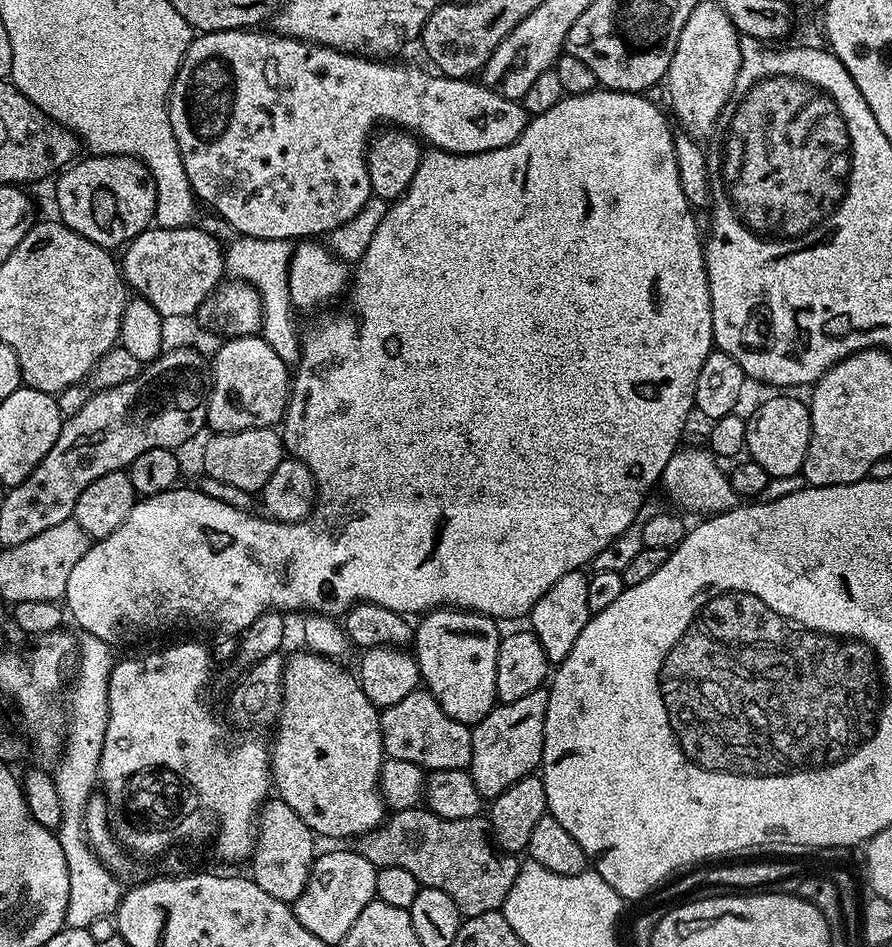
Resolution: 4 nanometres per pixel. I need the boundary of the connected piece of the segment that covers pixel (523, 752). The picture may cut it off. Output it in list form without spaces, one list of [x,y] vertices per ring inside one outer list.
[[[542,687],[526,694],[526,698],[518,698],[518,702],[509,704],[497,703],[486,718],[479,720],[472,728],[472,763],[470,771],[474,784],[486,798],[495,798],[502,794],[514,782],[524,776],[533,775],[541,767],[544,758],[544,723],[546,722],[546,706],[548,705],[548,688]]]

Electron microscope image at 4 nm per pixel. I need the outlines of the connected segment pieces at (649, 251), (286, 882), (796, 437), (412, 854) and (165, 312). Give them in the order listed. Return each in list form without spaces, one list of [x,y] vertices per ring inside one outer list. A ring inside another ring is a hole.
[[[597,90],[578,94],[565,95],[558,106],[550,106],[546,114],[538,114],[529,119],[522,134],[510,146],[499,148],[493,152],[479,152],[469,156],[459,156],[453,152],[428,150],[421,155],[418,174],[414,174],[414,182],[406,190],[406,194],[388,205],[386,218],[382,218],[378,230],[370,246],[366,246],[366,254],[355,261],[354,275],[346,292],[346,299],[339,305],[333,316],[324,316],[316,320],[302,332],[300,341],[300,362],[295,365],[294,375],[290,380],[288,406],[282,421],[282,435],[285,449],[291,459],[301,460],[310,470],[316,483],[316,506],[311,516],[298,524],[287,524],[274,520],[267,515],[255,516],[252,512],[243,512],[240,508],[231,508],[224,500],[216,496],[207,496],[204,492],[195,492],[192,488],[177,486],[171,492],[154,494],[137,499],[136,504],[126,514],[126,522],[114,530],[106,538],[89,543],[86,554],[74,562],[74,570],[70,570],[70,578],[66,582],[63,603],[67,615],[77,624],[81,633],[94,635],[108,645],[117,646],[124,636],[132,636],[135,632],[168,632],[171,628],[205,628],[208,632],[243,633],[263,612],[300,612],[317,616],[343,617],[344,613],[354,604],[377,604],[386,606],[386,610],[394,610],[405,614],[423,614],[434,608],[462,608],[466,612],[481,612],[483,616],[491,616],[497,622],[516,620],[519,616],[527,617],[532,607],[562,578],[562,574],[581,571],[591,565],[596,555],[606,550],[616,538],[632,524],[637,523],[639,514],[646,507],[644,499],[652,487],[661,483],[666,462],[681,447],[680,439],[684,436],[684,427],[688,424],[688,415],[693,415],[696,407],[694,390],[698,382],[698,370],[702,370],[702,362],[714,350],[712,339],[712,311],[710,310],[710,286],[704,261],[704,245],[702,243],[702,228],[696,225],[697,213],[686,202],[686,194],[682,194],[682,182],[678,182],[678,158],[674,154],[676,136],[664,117],[664,112],[647,95],[638,92],[610,92]]]
[[[269,798],[261,806],[256,821],[256,846],[252,850],[250,879],[266,894],[278,898],[291,905],[299,900],[302,890],[306,890],[306,882],[310,878],[312,861],[317,855],[317,837],[308,829],[306,822],[286,806],[279,798]]]
[[[772,394],[756,408],[753,416],[747,417],[745,442],[747,455],[770,478],[778,476],[795,476],[803,469],[806,450],[812,437],[812,423],[808,413],[809,405],[795,400],[792,394]]]
[[[424,806],[392,812],[379,828],[364,836],[355,837],[354,851],[362,854],[362,858],[370,862],[373,869],[398,866],[402,870],[410,870],[410,874],[418,878],[421,886],[440,888],[450,894],[464,918],[503,909],[506,894],[510,894],[510,886],[514,886],[514,878],[518,878],[522,867],[521,861],[515,855],[505,852],[494,843],[489,821],[483,815],[451,820],[438,818],[438,814],[428,811]]]
[[[149,226],[122,249],[122,275],[125,284],[139,299],[150,302],[160,316],[188,315],[195,317],[196,311],[225,279],[224,248],[208,232],[197,226],[186,228],[162,228]]]

